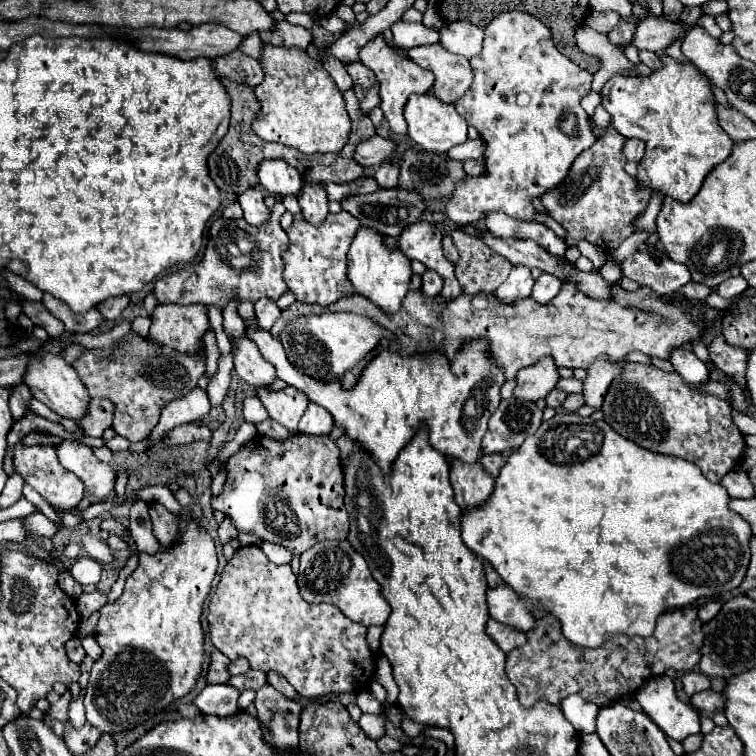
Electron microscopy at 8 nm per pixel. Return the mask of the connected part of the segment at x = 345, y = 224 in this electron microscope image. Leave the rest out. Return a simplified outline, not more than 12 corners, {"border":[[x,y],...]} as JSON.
{"border":[[348,212],[288,230],[284,282],[322,308],[354,294],[346,254],[362,228]]}

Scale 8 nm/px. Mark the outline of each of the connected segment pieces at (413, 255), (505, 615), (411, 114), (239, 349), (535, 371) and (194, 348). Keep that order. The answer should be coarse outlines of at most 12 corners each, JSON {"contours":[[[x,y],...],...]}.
{"contours":[[[434,224],[408,226],[398,246],[410,260],[436,270],[442,298],[462,294],[454,264],[444,258],[442,232]],[[510,586],[488,588],[494,620],[528,632],[532,610]],[[432,94],[404,106],[408,136],[430,152],[468,140],[468,124]],[[246,336],[234,346],[234,370],[252,386],[270,386],[276,368]],[[552,358],[516,374],[514,398],[546,398],[558,380]],[[160,304],[148,340],[194,356],[204,306]]]}

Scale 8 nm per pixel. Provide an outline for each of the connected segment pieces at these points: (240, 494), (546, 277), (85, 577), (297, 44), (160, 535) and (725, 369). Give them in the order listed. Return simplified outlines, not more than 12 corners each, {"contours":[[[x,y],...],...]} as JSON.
{"contours":[[[256,436],[212,508],[294,556],[346,540],[328,436]],[[554,274],[538,276],[532,298],[548,304],[560,292],[562,280]],[[80,558],[70,568],[82,586],[100,582],[100,564]],[[288,20],[274,32],[260,32],[262,42],[306,50],[312,32]],[[150,504],[154,536],[162,548],[180,538],[178,516]],[[724,336],[708,346],[716,368],[744,388],[748,352]]]}

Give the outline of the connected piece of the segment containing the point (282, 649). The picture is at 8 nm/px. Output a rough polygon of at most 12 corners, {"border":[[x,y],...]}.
{"border":[[238,548],[212,644],[300,696],[374,678],[366,626],[300,596],[290,566]]}

